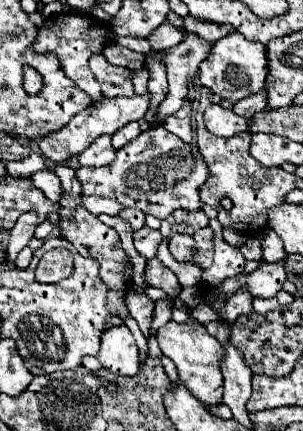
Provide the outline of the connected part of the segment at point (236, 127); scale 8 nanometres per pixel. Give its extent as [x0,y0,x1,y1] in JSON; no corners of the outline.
[205,104,247,138]

